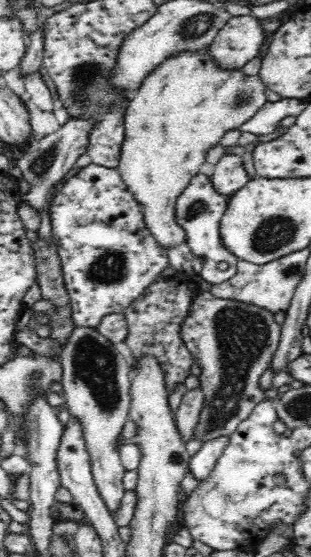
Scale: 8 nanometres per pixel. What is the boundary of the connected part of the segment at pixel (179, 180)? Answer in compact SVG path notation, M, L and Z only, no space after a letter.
M207 44L205 48L199 48L199 50L181 50L181 52L175 52L175 54L167 56L159 66L155 66L155 68L141 80L139 88L136 88L134 92L129 94L130 98L126 106L126 115L124 118L125 138L118 169L126 187L133 193L134 199L141 204L142 211L145 215L146 227L150 230L150 234L157 239L160 246L169 248L169 246L179 246L185 243L185 231L183 231L181 225L177 225L177 221L175 221L175 200L177 200L177 196L185 190L185 186L189 184L193 176L199 174L199 168L201 168L201 165L206 161L209 150L213 150L213 148L219 144L221 137L225 136L228 130L237 129L242 124L245 124L246 120L249 120L256 112L259 112L259 109L269 101L266 95L267 89L267 85L262 82L258 74L253 74L253 76L245 74L242 66L241 68L223 68L220 66L210 55L210 44Z

